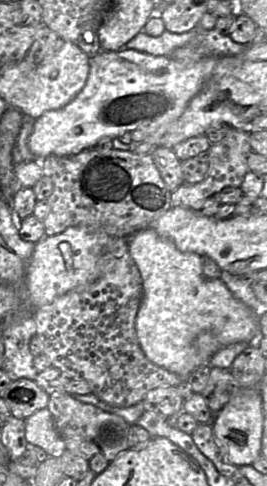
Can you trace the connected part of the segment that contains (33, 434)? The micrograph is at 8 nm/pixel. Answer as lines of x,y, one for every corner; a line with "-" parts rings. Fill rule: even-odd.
47,408
36,411
25,420
25,437
30,445
41,447
50,457
60,458
66,450

